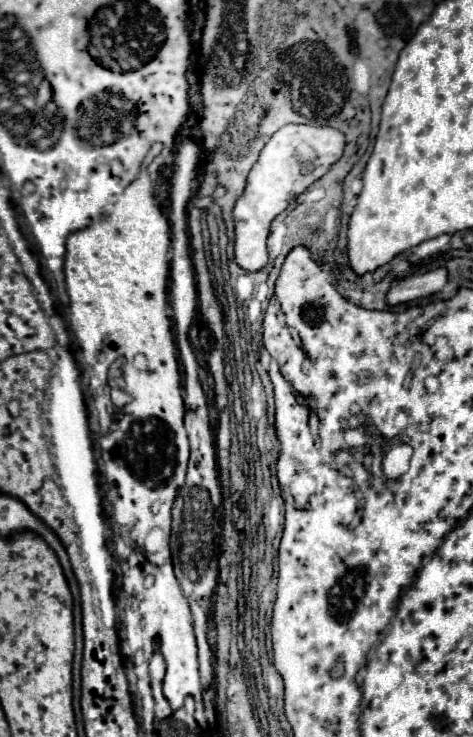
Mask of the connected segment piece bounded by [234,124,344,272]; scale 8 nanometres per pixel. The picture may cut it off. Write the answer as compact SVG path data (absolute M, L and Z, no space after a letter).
M288 124L270 138L270 142L260 152L258 162L248 174L248 184L242 198L234 206L234 256L244 270L258 272L268 264L266 238L272 220L284 212L310 184L320 180L332 168L332 164L342 158L342 154L344 134L328 126Z

